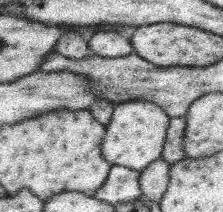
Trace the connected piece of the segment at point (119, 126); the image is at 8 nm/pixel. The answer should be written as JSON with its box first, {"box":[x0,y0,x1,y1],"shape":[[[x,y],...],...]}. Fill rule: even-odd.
{"box":[101,100,170,171],"shape":[[[133,100],[115,104],[112,120],[105,125],[101,153],[112,165],[143,171],[148,164],[161,158],[170,117],[152,101]]]}

